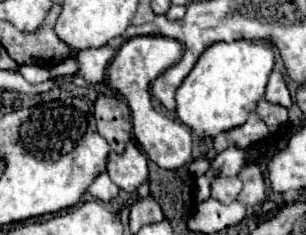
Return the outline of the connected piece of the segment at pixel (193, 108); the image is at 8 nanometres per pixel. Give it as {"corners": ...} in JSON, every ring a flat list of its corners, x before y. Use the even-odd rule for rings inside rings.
{"corners":[[239,39,231,43,211,43,177,89,179,119,197,135,209,137,245,123,247,115,255,109,257,99,265,95,265,85,273,65,275,53,265,41]]}

